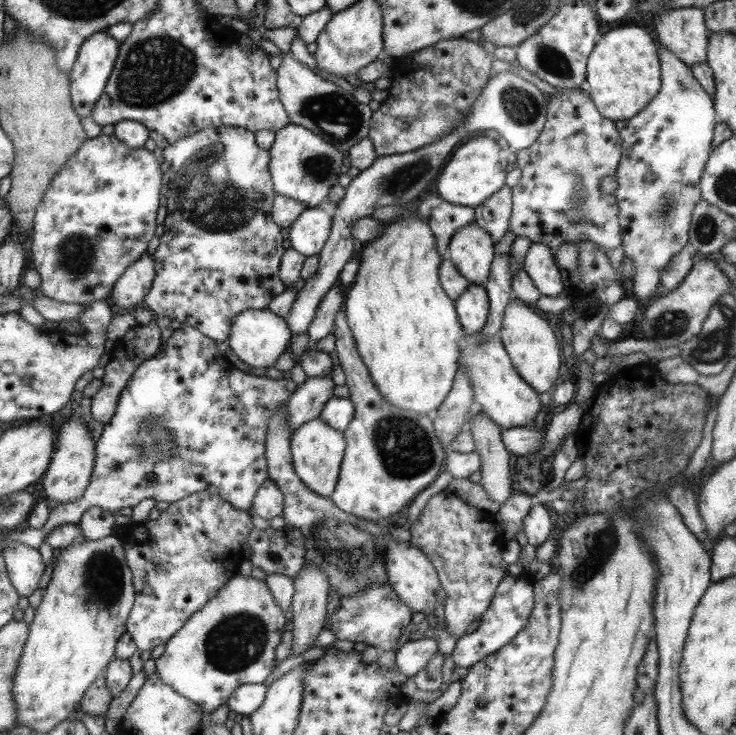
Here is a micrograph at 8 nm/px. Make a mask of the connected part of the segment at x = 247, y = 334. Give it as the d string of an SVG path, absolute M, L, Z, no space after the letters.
M248 310L245 313L238 314L238 317L233 322L232 333L228 338L228 344L234 351L234 354L240 360L253 368L274 368L276 360L284 354L290 338L293 334L290 331L289 324L284 318L276 316L273 311L263 310Z

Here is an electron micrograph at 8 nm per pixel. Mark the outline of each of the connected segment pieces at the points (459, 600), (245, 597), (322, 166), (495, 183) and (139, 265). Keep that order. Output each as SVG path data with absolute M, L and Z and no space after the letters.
M445 490L442 492L432 496L424 508L422 508L421 514L418 516L418 519L410 523L409 531L411 534L411 539L409 540L414 546L418 547L429 559L430 562L437 569L437 573L440 575L441 586L445 588L446 594L448 595L446 599L446 605L444 607L445 612L445 622L448 624L446 627L450 634L454 635L457 640L462 636L466 636L466 628L474 622L474 620L480 619L488 609L489 606L493 602L493 598L497 594L498 584L501 584L508 577L508 563L502 560L502 550L504 550L504 535L498 529L498 526L494 526L494 518L492 518L492 513L488 514L488 512L484 512L484 509L478 510L478 508L472 508L472 506L468 506L466 502L462 502L458 496L454 496L454 494L448 494Z
M238 574L226 583L225 589L221 589L202 610L194 613L184 628L164 645L163 655L155 660L155 672L158 673L159 680L172 686L178 694L185 695L192 702L198 703L202 710L211 713L219 706L226 705L239 686L262 683L272 672L272 668L276 668L274 648L280 642L284 624L284 613L270 594L266 582L256 580L251 575Z
M294 122L275 132L269 153L272 155L269 169L275 193L305 204L308 208L318 207L328 196L344 164L344 153L333 143L326 142L321 135L314 134L309 128L298 126Z
M478 137L468 140L460 145L443 165L438 176L436 190L446 202L460 206L469 206L473 209L488 201L494 193L500 192L506 182L506 170L500 164L500 146L496 139L489 137Z
M143 254L133 265L122 273L114 285L113 295L108 299L117 312L134 312L142 305L157 276L154 259Z

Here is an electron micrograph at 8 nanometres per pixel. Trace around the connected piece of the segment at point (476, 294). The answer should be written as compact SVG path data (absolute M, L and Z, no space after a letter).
M469 285L465 294L455 301L457 303L457 316L461 319L466 335L480 334L488 324L490 314L490 300L484 285Z

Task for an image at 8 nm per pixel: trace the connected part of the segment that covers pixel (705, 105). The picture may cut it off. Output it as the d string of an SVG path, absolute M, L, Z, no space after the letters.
M663 46L661 48L661 59L662 59L662 88L660 93L646 105L645 109L642 109L636 117L629 119L624 119L617 121L617 130L619 131L621 137L623 138L623 156L621 157L621 162L618 165L617 173L615 178L618 181L618 188L613 194L620 203L620 221L621 226L624 228L624 247L625 247L625 256L630 257L635 264L635 274L633 275L632 280L629 281L629 286L632 287L631 295L634 298L637 298L638 304L643 307L646 303L642 300L654 300L656 292L658 292L658 284L661 284L662 272L666 270L668 262L674 258L674 255L677 255L689 244L689 230L692 224L692 214L693 210L697 206L697 202L701 200L701 174L705 170L705 166L709 162L709 158L713 152L713 134L715 133L716 126L718 123L717 111L715 109L715 104L713 102L712 96L708 94L705 90L705 87L697 81L697 77L693 74L693 69L683 60L679 59L677 55L672 54L668 47Z

